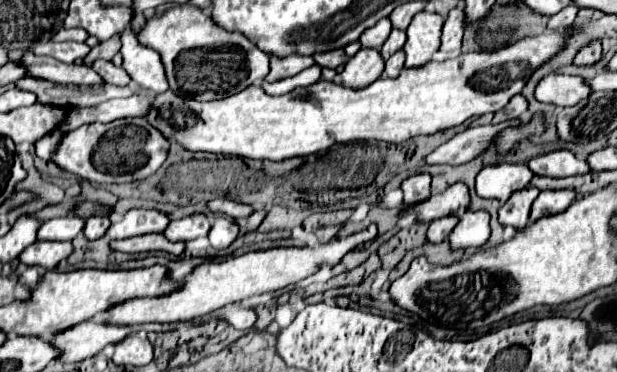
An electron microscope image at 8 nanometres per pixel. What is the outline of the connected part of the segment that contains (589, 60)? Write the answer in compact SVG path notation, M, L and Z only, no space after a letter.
M595 41L595 43L583 47L583 49L577 53L577 57L575 57L573 63L575 63L575 65L593 65L593 63L597 63L599 59L601 59L601 43Z

